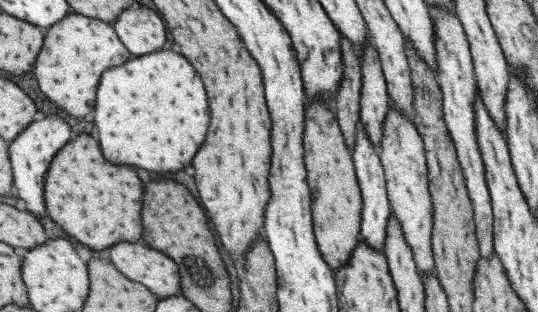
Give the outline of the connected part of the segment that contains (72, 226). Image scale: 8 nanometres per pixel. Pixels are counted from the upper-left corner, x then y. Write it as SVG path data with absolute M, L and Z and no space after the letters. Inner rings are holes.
M79 134L56 154L44 176L43 196L49 218L93 250L109 249L121 240L137 242L141 236L141 182L137 174L127 166L103 162L97 142L87 134Z

